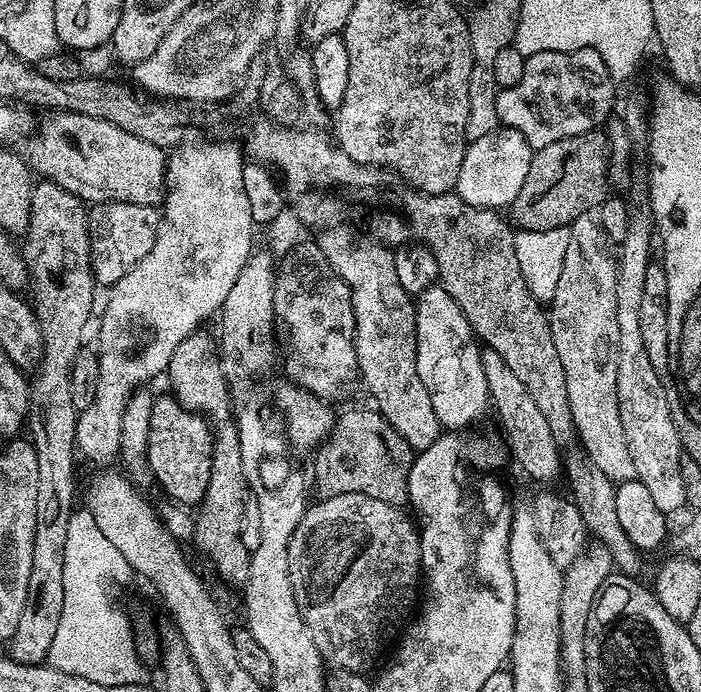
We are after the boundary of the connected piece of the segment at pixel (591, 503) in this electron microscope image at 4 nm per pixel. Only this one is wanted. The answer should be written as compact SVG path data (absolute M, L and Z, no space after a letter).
M573 446L566 452L566 470L568 466L568 484L572 487L571 499L577 510L582 514L582 522L585 529L596 538L595 543L604 548L610 554L612 567L617 573L633 578L639 577L644 568L644 560L641 549L626 538L626 530L618 522L618 513L614 510L614 498L616 497L616 484L607 480L594 465L588 461L583 448Z

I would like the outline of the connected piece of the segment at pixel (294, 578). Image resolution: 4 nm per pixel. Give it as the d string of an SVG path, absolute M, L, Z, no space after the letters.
M343 492L337 496L324 496L320 498L317 504L309 503L305 507L302 518L290 538L288 565L290 566L290 586L294 590L294 602L298 602L302 622L306 622L306 630L310 630L310 638L314 638L314 646L318 646L320 657L332 668L341 668L342 670L350 670L361 674L367 673L369 671L367 668L383 654L384 647L392 639L392 643L397 639L398 633L405 627L406 621L413 615L414 609L417 607L418 589L422 584L420 528L417 521L411 515L408 517L404 511L403 507L387 504L378 498L370 498L366 494Z

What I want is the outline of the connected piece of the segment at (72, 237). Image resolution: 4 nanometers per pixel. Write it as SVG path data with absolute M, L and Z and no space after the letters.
M41 179L32 190L32 209L28 219L28 230L22 240L24 261L28 267L31 303L40 320L44 339L44 360L40 363L37 378L31 383L28 394L27 431L32 431L30 443L38 454L38 522L34 532L34 563L30 565L30 590L26 606L18 618L18 627L6 642L6 652L20 664L43 664L58 630L58 618L62 618L62 562L66 550L66 526L70 522L76 500L76 422L78 411L70 396L71 366L86 340L88 322L93 319L92 288L92 234L90 212L76 194L68 192L49 179Z

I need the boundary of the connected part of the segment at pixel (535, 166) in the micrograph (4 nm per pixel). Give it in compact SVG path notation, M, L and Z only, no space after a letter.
M603 131L583 132L577 136L562 138L558 142L550 142L550 146L539 149L533 155L530 174L518 198L510 205L515 227L526 231L550 231L571 226L579 216L596 210L592 208L598 207L607 198L608 168L610 169L609 145Z

